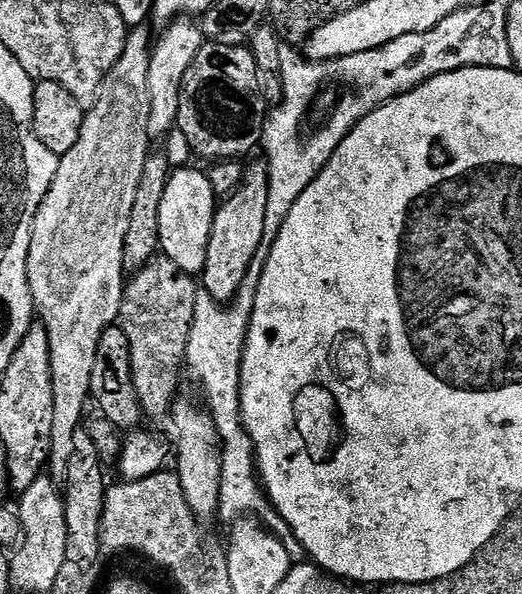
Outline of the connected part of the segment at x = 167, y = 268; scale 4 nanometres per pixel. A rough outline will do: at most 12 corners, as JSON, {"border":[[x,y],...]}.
{"border":[[170,259],[126,282],[127,335],[141,412],[178,396],[198,282]]}

